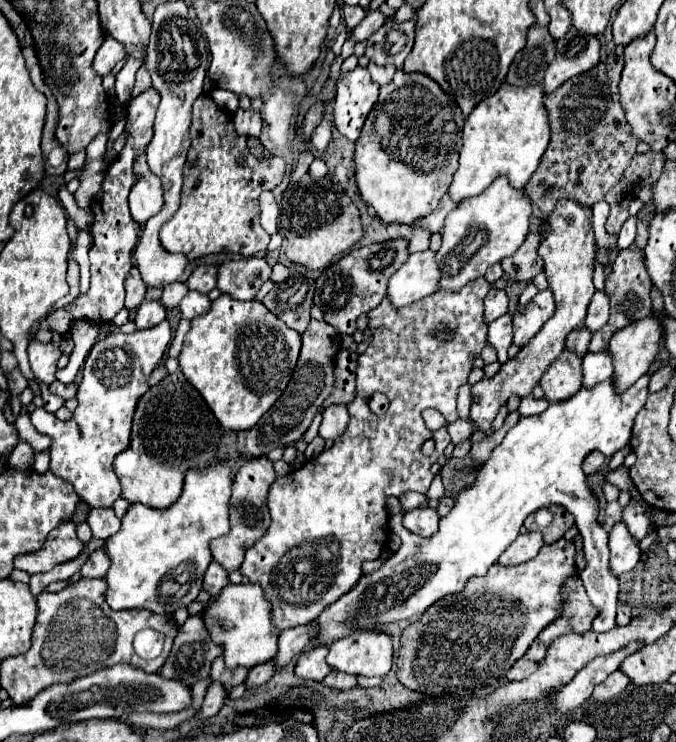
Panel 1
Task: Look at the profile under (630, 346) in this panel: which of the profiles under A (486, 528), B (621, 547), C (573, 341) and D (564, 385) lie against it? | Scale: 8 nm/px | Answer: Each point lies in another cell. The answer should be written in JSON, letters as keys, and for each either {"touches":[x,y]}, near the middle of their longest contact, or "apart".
{"A":{"touches":[629,386]},"B":"apart","C":"apart","D":"apart"}

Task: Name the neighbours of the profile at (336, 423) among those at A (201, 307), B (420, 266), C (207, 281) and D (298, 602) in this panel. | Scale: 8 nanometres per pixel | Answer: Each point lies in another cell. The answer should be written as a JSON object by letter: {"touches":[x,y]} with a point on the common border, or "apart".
{"A":"apart","B":"apart","C":"apart","D":{"touches":[345,426]}}

